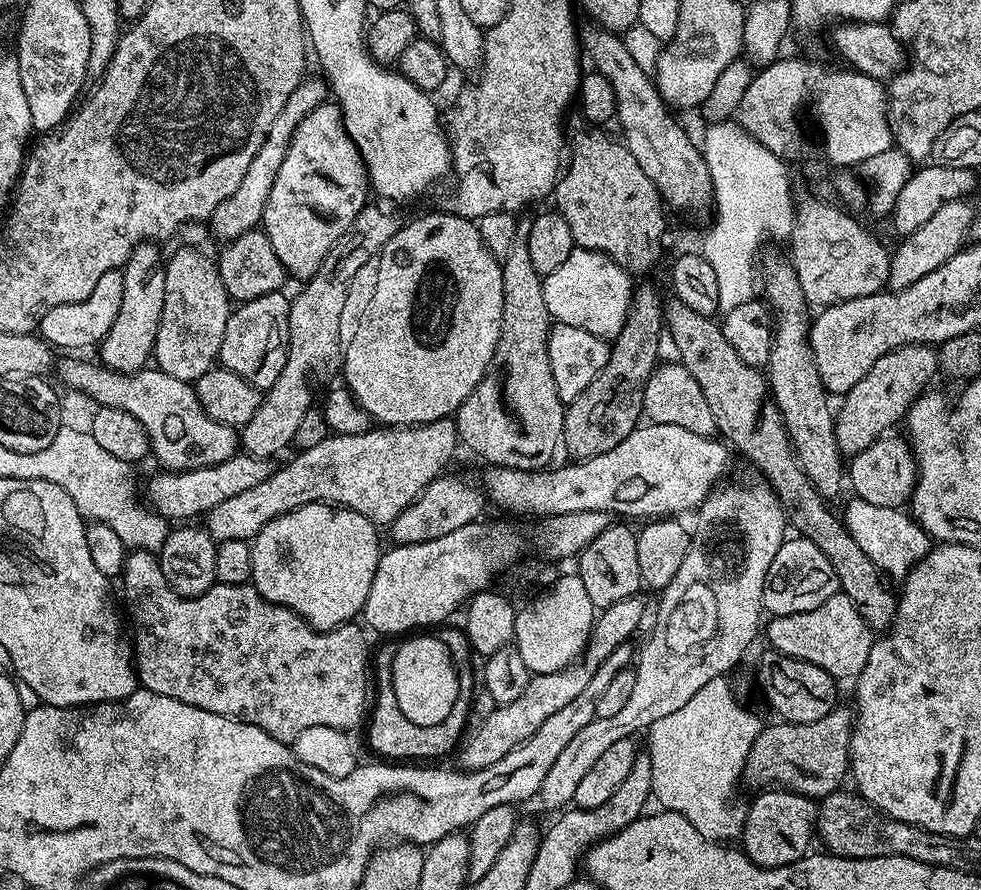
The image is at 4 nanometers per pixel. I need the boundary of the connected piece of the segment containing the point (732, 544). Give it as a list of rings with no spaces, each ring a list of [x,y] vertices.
[[[767,483],[761,484],[728,484],[717,486],[712,489],[712,493],[701,502],[696,516],[696,528],[691,529],[692,541],[686,550],[686,558],[682,558],[682,566],[678,569],[678,574],[674,574],[674,578],[670,581],[670,586],[666,586],[659,593],[660,609],[656,612],[656,629],[652,632],[652,637],[648,640],[648,645],[644,649],[639,649],[638,659],[634,664],[636,677],[634,678],[634,694],[630,694],[629,700],[626,702],[625,708],[618,714],[613,714],[610,718],[596,718],[591,724],[582,726],[582,730],[578,730],[578,734],[574,734],[574,739],[562,749],[562,754],[558,754],[558,759],[554,761],[554,766],[550,766],[546,778],[542,778],[542,786],[538,793],[538,801],[551,814],[559,813],[561,810],[567,809],[574,801],[574,790],[578,790],[578,782],[582,782],[582,778],[593,768],[594,762],[598,760],[599,755],[603,754],[609,746],[614,746],[614,742],[619,740],[627,740],[635,737],[635,732],[643,733],[645,730],[654,726],[654,722],[658,722],[658,718],[666,718],[666,714],[674,714],[674,710],[678,710],[681,706],[686,706],[686,702],[690,702],[692,693],[703,690],[706,682],[710,682],[715,676],[724,676],[728,671],[739,662],[744,656],[744,651],[751,646],[756,640],[756,635],[761,635],[762,620],[760,624],[760,616],[764,612],[764,583],[766,582],[766,570],[770,570],[770,562],[774,562],[774,554],[778,554],[778,550],[784,544],[786,539],[786,521],[784,511],[780,505],[780,499],[776,497],[775,492]]]

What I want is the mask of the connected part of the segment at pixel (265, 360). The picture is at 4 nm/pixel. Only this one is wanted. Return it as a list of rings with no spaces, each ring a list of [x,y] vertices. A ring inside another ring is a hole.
[[[283,291],[271,292],[237,303],[228,313],[226,334],[222,334],[219,363],[261,390],[272,388],[286,366],[292,301],[284,295]]]

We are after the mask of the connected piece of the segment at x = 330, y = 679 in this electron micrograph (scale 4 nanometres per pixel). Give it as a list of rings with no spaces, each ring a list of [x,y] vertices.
[[[148,550],[129,551],[128,557],[124,559],[123,580],[124,600],[128,603],[128,616],[132,619],[130,636],[134,641],[136,655],[134,667],[139,683],[147,691],[154,694],[166,694],[166,698],[175,698],[186,702],[190,706],[210,710],[210,714],[222,714],[223,716],[229,716],[232,720],[241,720],[247,724],[253,724],[262,730],[266,730],[266,734],[270,734],[276,740],[285,742],[296,740],[298,734],[302,734],[302,730],[310,730],[310,726],[334,726],[335,728],[352,730],[352,727],[360,719],[362,719],[361,721],[365,719],[366,709],[370,704],[370,652],[368,656],[368,640],[364,637],[365,629],[359,623],[349,622],[327,630],[314,628],[294,610],[262,598],[251,583],[222,584],[217,582],[212,585],[210,590],[206,590],[202,594],[183,596],[175,592],[170,586],[170,582],[166,582],[166,574],[162,574],[159,559]]]

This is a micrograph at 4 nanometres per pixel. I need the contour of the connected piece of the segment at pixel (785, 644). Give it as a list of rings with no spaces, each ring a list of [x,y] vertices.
[[[836,591],[822,602],[822,606],[814,606],[814,610],[772,616],[769,621],[766,636],[768,632],[771,651],[781,652],[790,658],[802,658],[802,662],[814,662],[814,666],[822,666],[822,670],[836,677],[837,681],[851,681],[859,676],[866,666],[866,658],[870,658],[874,633],[862,614],[858,614],[858,606],[850,602],[845,592]]]

